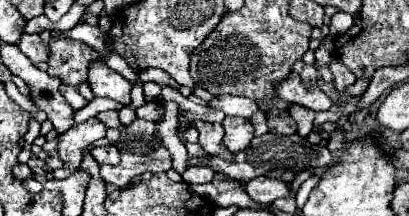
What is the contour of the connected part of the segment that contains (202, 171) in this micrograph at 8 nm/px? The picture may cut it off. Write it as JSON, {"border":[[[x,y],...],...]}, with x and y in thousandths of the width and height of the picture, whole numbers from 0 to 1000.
{"border":[[[457,773],[447,801],[447,829],[467,847],[511,847],[521,829],[521,792],[511,773]]]}

